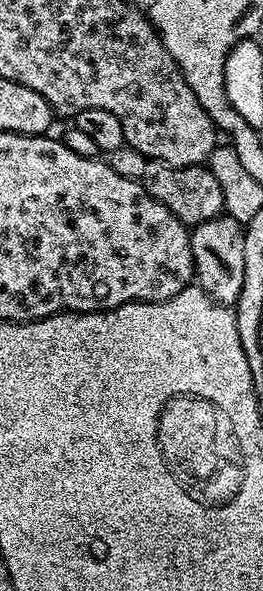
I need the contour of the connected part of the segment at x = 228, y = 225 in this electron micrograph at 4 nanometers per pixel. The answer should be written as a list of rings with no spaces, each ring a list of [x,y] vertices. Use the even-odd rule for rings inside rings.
[[[221,213],[213,220],[205,220],[190,231],[191,251],[195,265],[194,281],[210,298],[222,306],[234,307],[239,301],[245,284],[245,236],[244,223],[233,216]]]

